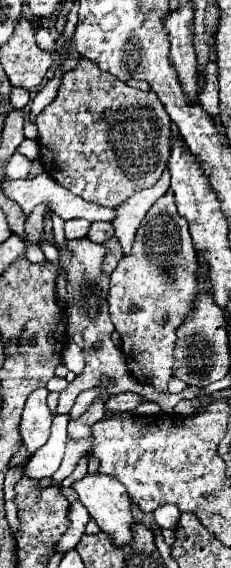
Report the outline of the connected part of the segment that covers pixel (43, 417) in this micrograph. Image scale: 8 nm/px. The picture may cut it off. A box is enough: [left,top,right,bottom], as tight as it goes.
[20,388,52,456]

